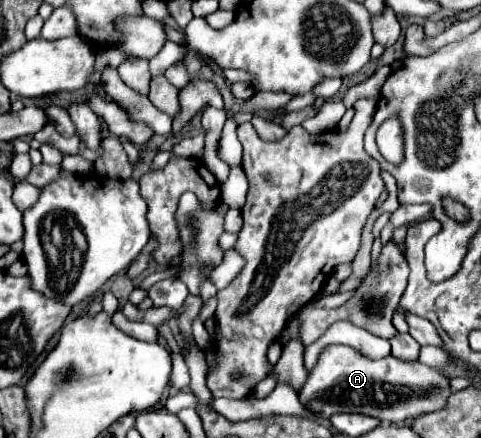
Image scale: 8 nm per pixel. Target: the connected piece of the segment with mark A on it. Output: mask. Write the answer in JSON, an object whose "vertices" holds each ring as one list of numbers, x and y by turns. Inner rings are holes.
{"vertices":[[329,346,319,356,317,366,309,372,309,378,299,392,301,404,321,418,329,418,337,412,359,412,379,418,381,422,403,422,427,412,443,410,447,398,453,394,449,378,439,370,433,370,417,360,407,362,395,356,371,360,349,346]]}

